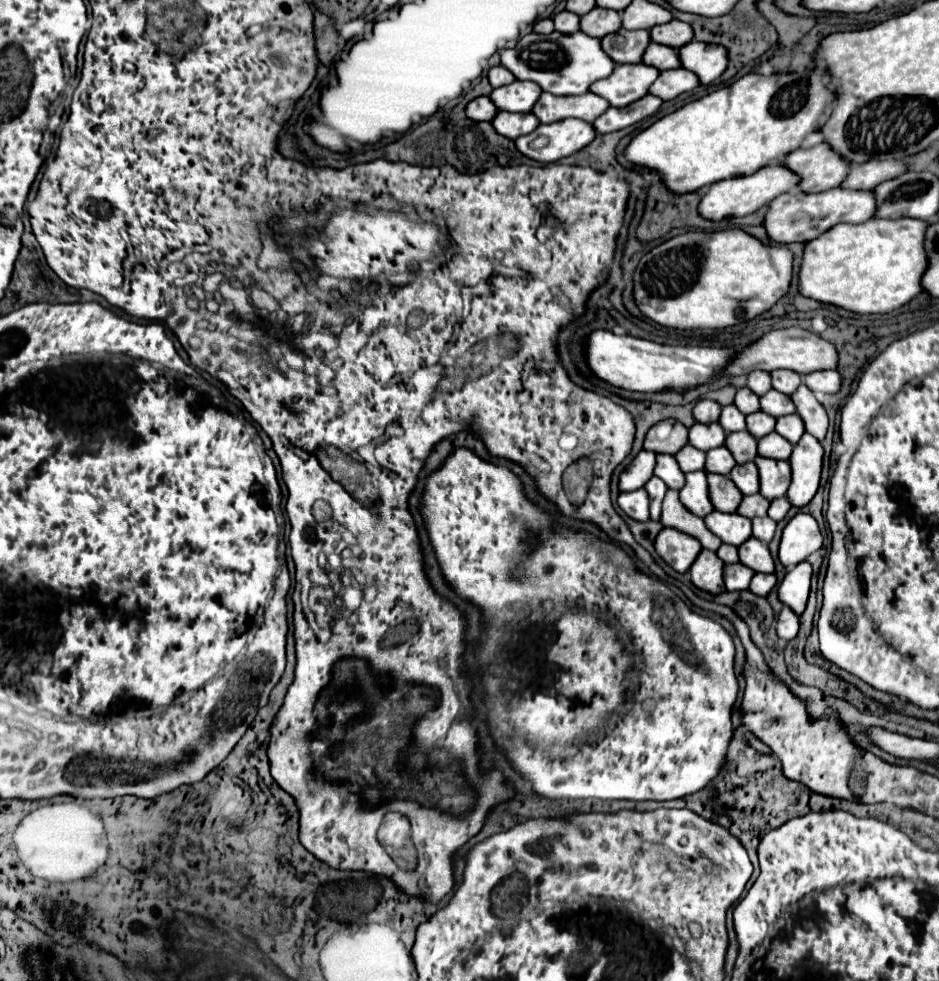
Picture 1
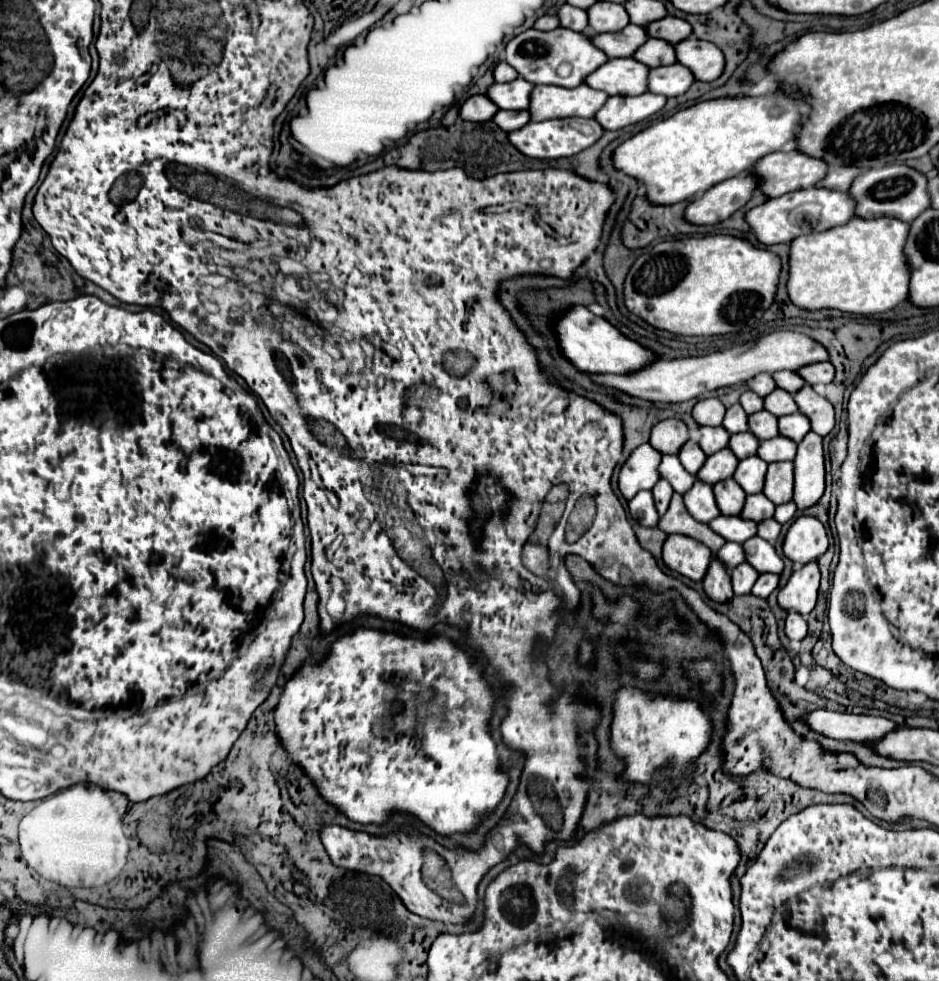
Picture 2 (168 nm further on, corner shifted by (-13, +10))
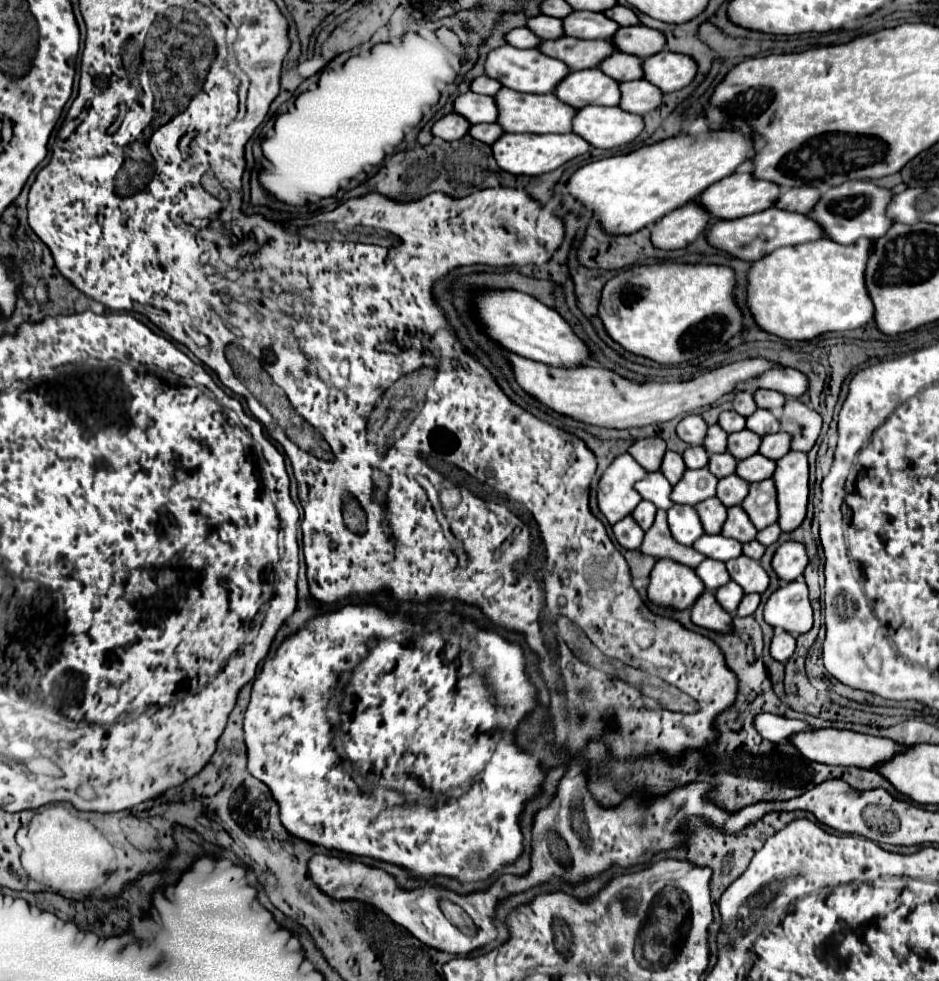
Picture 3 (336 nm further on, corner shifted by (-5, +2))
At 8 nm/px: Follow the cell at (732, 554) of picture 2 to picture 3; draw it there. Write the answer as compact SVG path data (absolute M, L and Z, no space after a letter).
M706 558L698 568L696 568L696 576L704 582L704 586L708 590L718 590L720 586L730 582L730 576L726 574L726 566L724 562L714 562L710 558Z

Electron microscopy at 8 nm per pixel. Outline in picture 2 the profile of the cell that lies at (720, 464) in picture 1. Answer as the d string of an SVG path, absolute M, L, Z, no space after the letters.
M724 448L724 450L718 450L712 456L708 456L696 476L702 478L704 482L716 484L724 478L730 478L734 474L736 466L738 466L738 458L734 456L734 452L730 448Z

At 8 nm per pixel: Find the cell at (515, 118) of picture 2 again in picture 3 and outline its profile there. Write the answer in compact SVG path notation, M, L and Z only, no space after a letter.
M474 124L470 126L468 134L484 144L494 144L502 136L502 128L498 124Z

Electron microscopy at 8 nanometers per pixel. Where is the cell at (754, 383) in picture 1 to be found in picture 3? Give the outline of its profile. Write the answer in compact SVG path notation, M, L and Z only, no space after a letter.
M738 392L738 394L734 396L732 404L734 404L734 410L736 410L740 416L744 416L744 418L748 418L752 412L756 412L756 404L754 404L752 394Z

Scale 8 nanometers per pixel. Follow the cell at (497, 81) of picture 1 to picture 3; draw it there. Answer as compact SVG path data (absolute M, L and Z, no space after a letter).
M480 76L480 78L472 80L472 84L470 84L470 90L472 90L472 92L476 92L476 94L486 94L486 96L494 96L494 94L496 94L496 92L500 90L500 86L498 86L498 82L494 82L492 78Z

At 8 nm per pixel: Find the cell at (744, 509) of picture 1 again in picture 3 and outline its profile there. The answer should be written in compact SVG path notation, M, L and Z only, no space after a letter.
M732 506L728 508L728 518L722 526L722 536L726 538L734 538L738 542L750 542L756 538L756 530L750 522L750 518L746 518L746 512L740 506Z

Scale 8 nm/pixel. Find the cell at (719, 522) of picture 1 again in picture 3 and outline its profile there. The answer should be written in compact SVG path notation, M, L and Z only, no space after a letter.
M704 534L702 538L698 538L698 542L694 542L692 548L704 554L706 558L720 560L720 562L728 562L742 554L742 544L734 542L732 538L724 538L722 534L716 534L716 536Z

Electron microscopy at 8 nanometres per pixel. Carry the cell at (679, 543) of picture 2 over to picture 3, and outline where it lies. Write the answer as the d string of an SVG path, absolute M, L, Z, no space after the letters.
M662 560L654 564L648 586L648 600L660 608L686 610L704 592L702 580L696 578L694 570L678 566L678 562Z

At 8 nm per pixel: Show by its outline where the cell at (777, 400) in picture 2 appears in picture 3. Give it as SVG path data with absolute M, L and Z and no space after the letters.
M758 408L750 418L746 418L746 428L756 432L758 436L766 436L766 434L774 434L780 430L778 420L774 418L772 412Z

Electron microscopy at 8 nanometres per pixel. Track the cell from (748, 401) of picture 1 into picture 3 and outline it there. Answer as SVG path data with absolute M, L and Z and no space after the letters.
M728 410L728 412L722 412L722 414L720 414L718 426L720 426L726 434L740 432L740 430L744 430L744 426L746 426L746 418L738 418L738 414L734 414L734 410Z

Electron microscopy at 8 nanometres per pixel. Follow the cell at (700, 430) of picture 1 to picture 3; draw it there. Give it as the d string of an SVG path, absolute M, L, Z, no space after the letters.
M694 446L694 448L688 448L684 454L684 464L688 470L698 470L698 468L704 468L706 462L708 462L708 454L706 450L702 450L702 446Z

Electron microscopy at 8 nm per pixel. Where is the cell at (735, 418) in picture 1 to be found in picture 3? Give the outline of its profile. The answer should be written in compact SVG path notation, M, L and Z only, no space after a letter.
M714 424L708 428L702 446L708 454L722 454L722 452L726 452L726 438L728 438L728 434L724 434L724 430L718 428L718 424Z

